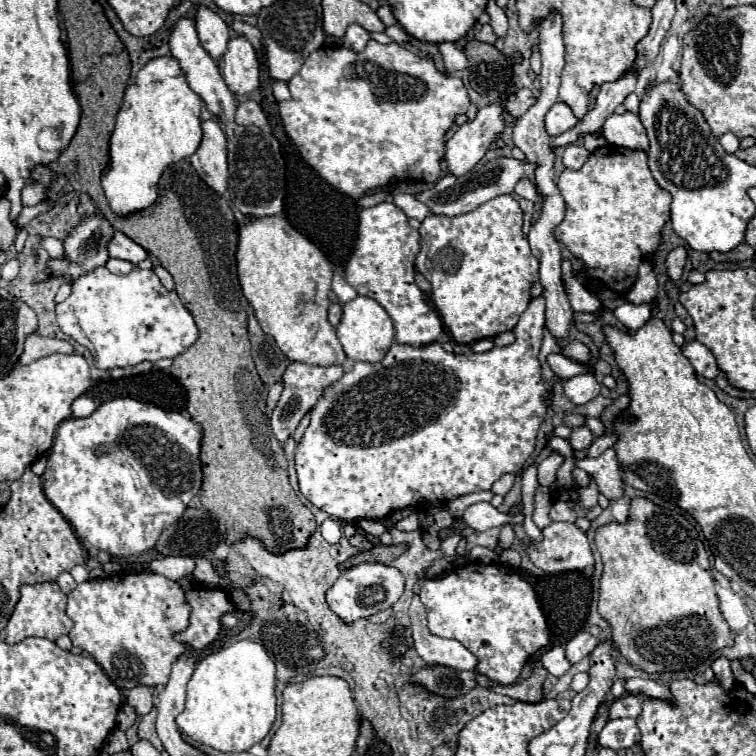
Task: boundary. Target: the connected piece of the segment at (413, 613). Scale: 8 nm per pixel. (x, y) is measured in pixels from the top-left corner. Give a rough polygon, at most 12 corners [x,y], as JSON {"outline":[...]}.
{"outline":[[418,595],[408,615],[414,649],[426,663],[476,671],[476,655],[460,641],[430,633]]}

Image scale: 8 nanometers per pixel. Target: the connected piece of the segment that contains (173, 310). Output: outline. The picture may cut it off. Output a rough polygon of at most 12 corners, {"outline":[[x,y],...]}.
{"outline":[[106,267],[56,305],[98,369],[176,357],[194,317],[152,269]]}

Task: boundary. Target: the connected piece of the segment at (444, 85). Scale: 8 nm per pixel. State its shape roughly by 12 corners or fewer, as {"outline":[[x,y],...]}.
{"outline":[[398,43],[314,51],[280,119],[360,199],[434,183],[470,99]]}

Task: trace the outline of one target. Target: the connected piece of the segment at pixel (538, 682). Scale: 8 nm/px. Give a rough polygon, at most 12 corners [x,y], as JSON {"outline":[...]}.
{"outline":[[540,663],[528,679],[492,685],[516,701],[538,703],[548,671]]}

